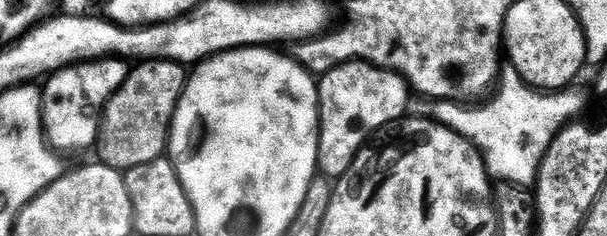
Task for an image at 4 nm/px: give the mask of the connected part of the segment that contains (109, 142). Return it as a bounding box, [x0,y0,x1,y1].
[99,58,187,172]

